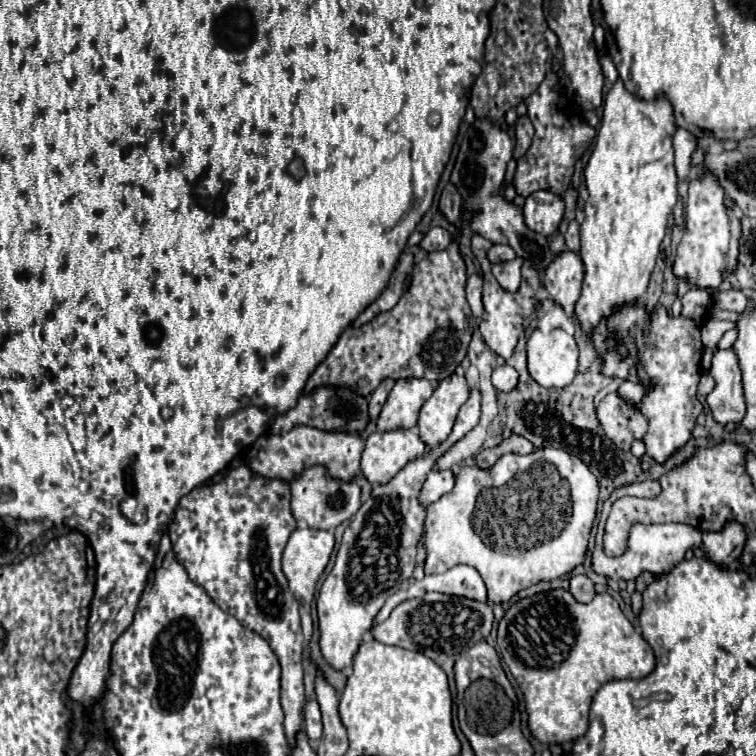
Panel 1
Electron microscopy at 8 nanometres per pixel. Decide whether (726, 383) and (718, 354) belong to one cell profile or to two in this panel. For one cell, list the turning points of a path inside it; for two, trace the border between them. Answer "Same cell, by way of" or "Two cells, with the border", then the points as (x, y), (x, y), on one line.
Same cell, by way of (721, 369)

